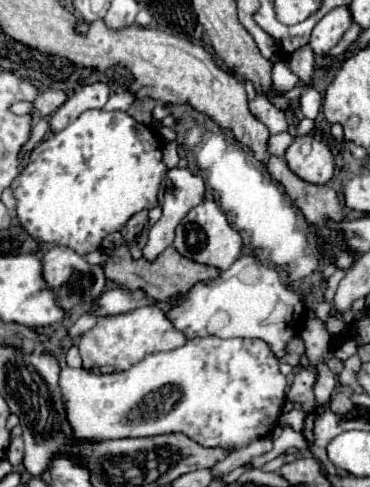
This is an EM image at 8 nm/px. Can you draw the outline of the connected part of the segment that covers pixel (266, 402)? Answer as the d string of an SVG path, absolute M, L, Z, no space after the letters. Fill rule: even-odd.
M209 336L209 338L187 340L185 346L175 348L171 352L157 352L157 354L145 356L139 364L135 364L133 368L129 368L125 372L93 374L93 372L85 370L85 368L69 368L67 366L67 368L61 370L59 386L61 386L61 394L63 394L63 402L65 402L67 422L69 422L71 430L73 430L73 440L75 442L105 442L105 440L117 440L117 438L145 438L145 436L159 436L159 434L181 432L181 434L193 436L193 440L203 444L203 446L223 446L223 448L229 448L229 450L239 450L239 448L245 448L247 444L251 444L253 440L265 436L267 430L275 428L275 424L279 420L279 414L281 414L281 406L285 404L287 380L279 372L279 360L275 358L271 348L263 340L247 340L247 338L223 340L223 338L217 338L217 336Z

